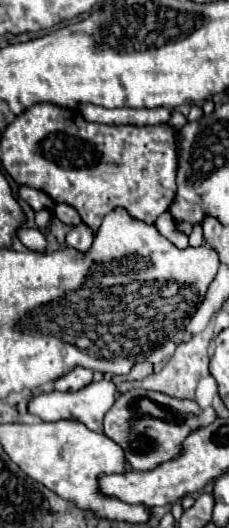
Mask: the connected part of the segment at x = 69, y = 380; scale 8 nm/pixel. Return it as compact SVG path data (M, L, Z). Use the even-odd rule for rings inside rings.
M75 367L69 373L65 373L63 377L55 379L55 389L57 391L77 391L77 389L85 387L91 381L93 381L93 371L91 369Z

